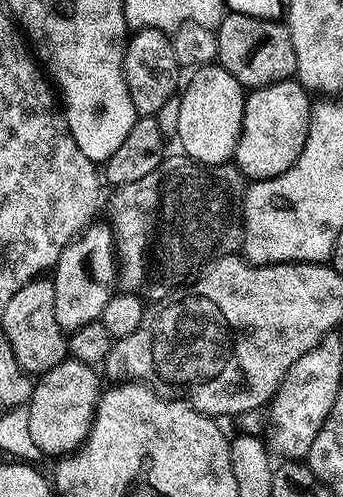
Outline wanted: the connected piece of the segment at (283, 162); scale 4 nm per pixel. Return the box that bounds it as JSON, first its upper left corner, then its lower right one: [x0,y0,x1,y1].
[234,78,312,181]

